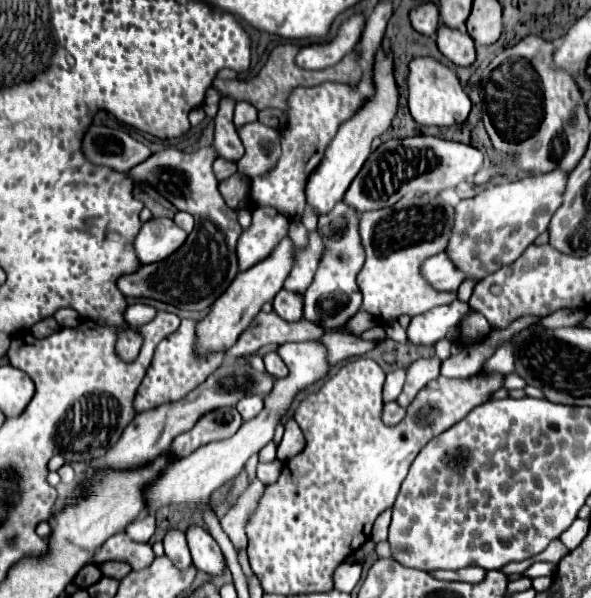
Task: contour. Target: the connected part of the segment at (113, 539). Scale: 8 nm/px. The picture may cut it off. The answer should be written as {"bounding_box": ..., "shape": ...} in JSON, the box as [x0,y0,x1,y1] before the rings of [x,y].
{"bounding_box":[94,532,154,570],"shape":[[[118,532],[110,536],[94,554],[96,564],[102,564],[106,560],[124,560],[132,566],[132,570],[142,570],[148,568],[148,564],[152,564],[154,552],[150,544],[132,542],[124,532]]]}

